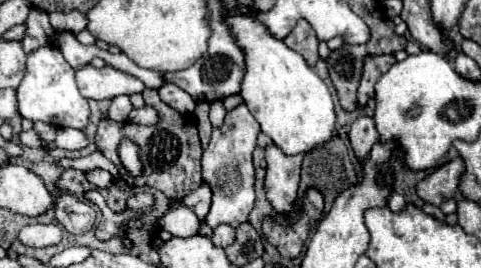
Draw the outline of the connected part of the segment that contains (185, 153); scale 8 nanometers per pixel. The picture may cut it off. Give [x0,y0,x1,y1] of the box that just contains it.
[95,88,203,200]

